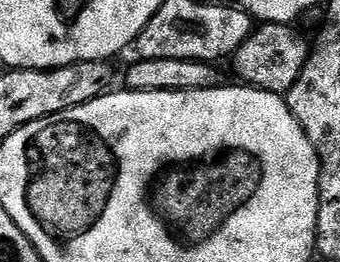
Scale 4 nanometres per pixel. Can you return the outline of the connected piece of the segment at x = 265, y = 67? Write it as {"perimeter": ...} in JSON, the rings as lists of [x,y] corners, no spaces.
{"perimeter":[[[259,23],[232,57],[234,72],[242,79],[239,81],[251,88],[285,97],[296,78],[300,78],[300,70],[304,70],[312,47],[311,41],[301,36],[301,31],[294,30],[288,24]]]}

